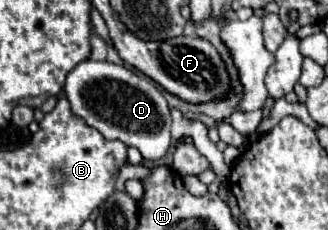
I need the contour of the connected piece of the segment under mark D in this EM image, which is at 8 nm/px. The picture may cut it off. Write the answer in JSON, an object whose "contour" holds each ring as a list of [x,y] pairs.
{"contour":[[[84,60],[66,76],[64,94],[70,100],[74,114],[84,118],[88,126],[102,132],[108,140],[136,146],[144,156],[144,162],[160,162],[168,152],[172,124],[170,108],[162,92],[148,78],[106,60]]]}

